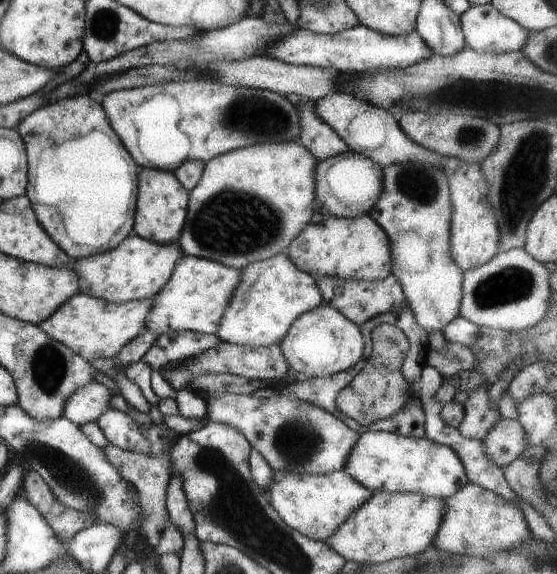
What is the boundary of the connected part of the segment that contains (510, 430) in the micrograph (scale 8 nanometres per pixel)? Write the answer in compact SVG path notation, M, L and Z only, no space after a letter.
M503 418L482 442L488 459L506 470L530 447L527 432L517 419Z

